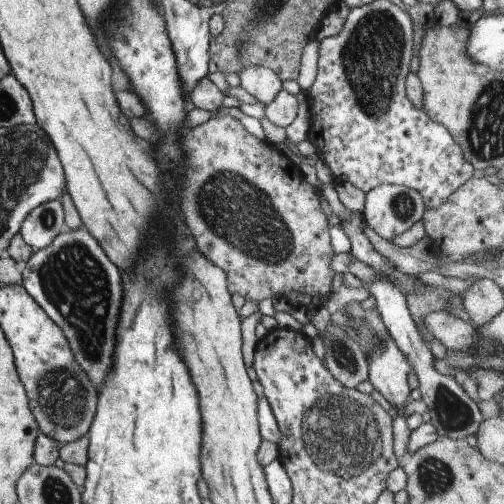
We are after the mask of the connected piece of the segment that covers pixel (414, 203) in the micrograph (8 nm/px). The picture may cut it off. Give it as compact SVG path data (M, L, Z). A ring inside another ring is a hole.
M384 184L368 190L361 214L368 226L384 241L403 234L412 224L422 220L422 198L403 185Z

